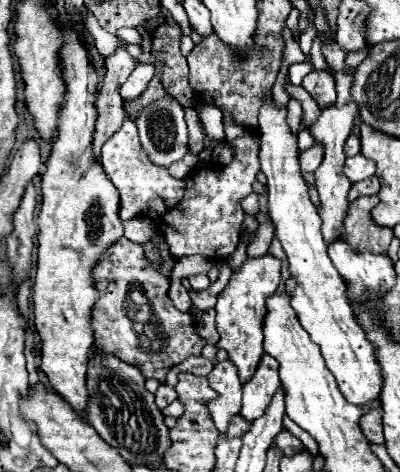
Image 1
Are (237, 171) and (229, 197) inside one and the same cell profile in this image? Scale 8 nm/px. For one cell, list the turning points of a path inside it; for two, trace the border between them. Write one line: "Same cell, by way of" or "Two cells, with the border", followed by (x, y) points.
Same cell, by way of (230, 176), (230, 187)

